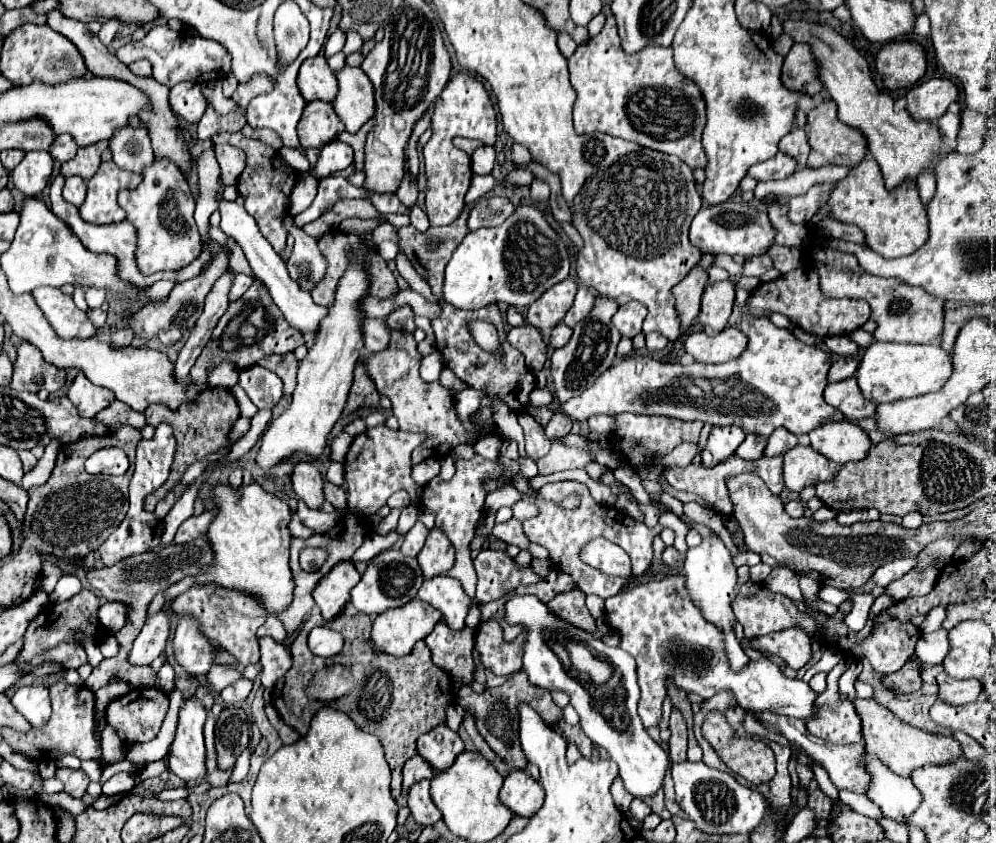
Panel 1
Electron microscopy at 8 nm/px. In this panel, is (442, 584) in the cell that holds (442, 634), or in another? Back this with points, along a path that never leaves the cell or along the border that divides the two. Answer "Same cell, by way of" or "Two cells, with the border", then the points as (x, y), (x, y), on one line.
Two cells, with the border (444, 620), (445, 623), (449, 625), (449, 627), (452, 627), (456, 630), (462, 629), (466, 624)

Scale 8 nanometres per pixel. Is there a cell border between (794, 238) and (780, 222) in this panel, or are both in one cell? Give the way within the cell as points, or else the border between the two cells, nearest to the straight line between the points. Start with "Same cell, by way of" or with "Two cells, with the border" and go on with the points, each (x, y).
Same cell, by way of (786, 230)

